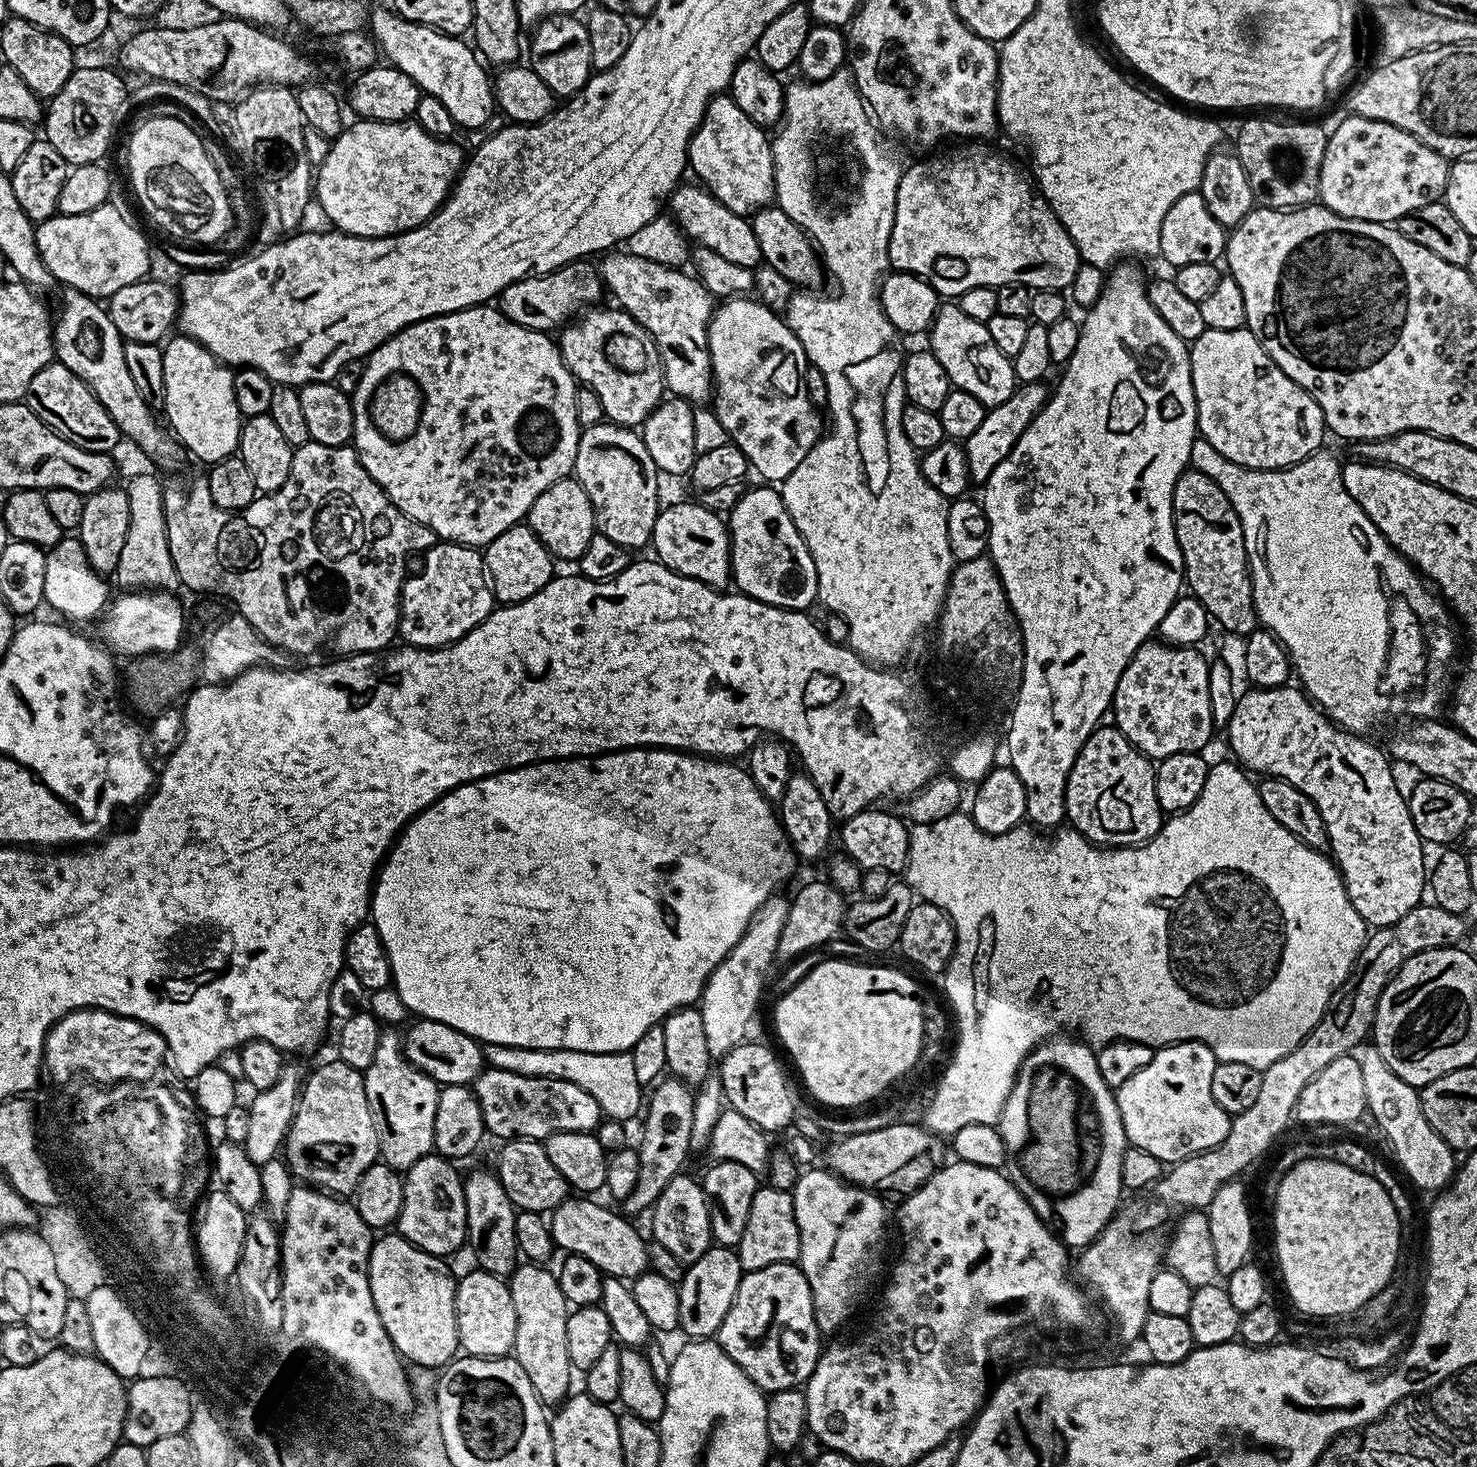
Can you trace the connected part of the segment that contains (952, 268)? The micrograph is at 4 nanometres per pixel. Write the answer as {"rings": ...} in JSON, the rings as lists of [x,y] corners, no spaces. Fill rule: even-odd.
{"rings":[[[972,142],[969,148],[956,152],[953,156],[936,156],[933,160],[920,160],[903,169],[898,182],[898,194],[894,206],[894,226],[888,243],[888,262],[895,271],[909,272],[912,276],[918,276],[944,298],[958,298],[966,290],[974,290],[974,286],[986,286],[987,288],[1001,288],[1003,284],[1025,284],[1026,287],[1039,290],[1041,288],[1055,288],[1068,290],[1068,287],[1076,280],[1076,275],[1082,269],[1082,261],[1078,254],[1078,246],[1074,246],[1074,238],[1062,226],[1062,222],[1054,214],[1054,210],[1048,205],[1047,200],[1040,195],[1037,185],[1031,179],[1028,180],[1003,156],[992,148],[987,148],[987,143]]]}

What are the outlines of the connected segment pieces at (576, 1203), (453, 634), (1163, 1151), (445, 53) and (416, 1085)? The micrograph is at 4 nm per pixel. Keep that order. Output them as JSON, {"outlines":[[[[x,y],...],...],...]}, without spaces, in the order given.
{"outlines":[[[[569,1198],[562,1201],[551,1213],[552,1242],[557,1249],[565,1248],[565,1253],[590,1258],[590,1262],[594,1262],[594,1266],[598,1266],[605,1276],[619,1276],[628,1282],[649,1271],[648,1244],[640,1237],[631,1219],[625,1218],[619,1211],[611,1212],[595,1204],[592,1201],[595,1199],[576,1199],[580,1200]]],[[[437,542],[433,548],[428,549],[423,553],[422,560],[424,565],[421,566],[420,572],[413,571],[411,575],[405,579],[402,590],[400,591],[400,627],[398,629],[399,635],[404,636],[403,643],[413,648],[444,648],[448,644],[460,640],[470,630],[474,630],[474,626],[478,626],[485,618],[491,614],[494,607],[494,597],[492,594],[492,585],[488,583],[488,573],[484,571],[484,558],[477,549],[469,548],[467,544],[450,544],[447,542]]],[[[1182,1040],[1178,1044],[1157,1047],[1150,1058],[1150,1066],[1138,1070],[1138,1074],[1132,1075],[1129,1080],[1122,1082],[1120,1088],[1115,1089],[1118,1114],[1122,1118],[1129,1145],[1152,1154],[1162,1165],[1171,1166],[1222,1143],[1232,1121],[1223,1108],[1218,1106],[1211,1093],[1217,1063],[1210,1046],[1198,1040]]],[[[387,7],[380,8],[371,13],[370,35],[376,41],[376,47],[382,53],[389,65],[398,70],[402,70],[420,88],[421,93],[438,98],[446,110],[450,110],[450,118],[461,129],[480,128],[492,116],[492,108],[497,107],[494,95],[494,84],[490,79],[489,69],[482,63],[481,57],[474,51],[471,43],[467,44],[467,39],[458,36],[447,36],[446,33],[438,31],[436,28],[428,28],[424,24],[415,24],[409,20],[403,20],[401,16],[396,15],[395,11]]],[[[384,1030],[380,1034],[380,1045],[378,1050],[374,1054],[374,1062],[370,1062],[370,1066],[363,1069],[364,1073],[364,1085],[366,1086],[366,1102],[370,1106],[372,1111],[372,1117],[376,1123],[376,1133],[380,1139],[380,1154],[379,1159],[383,1163],[390,1165],[391,1168],[397,1170],[407,1170],[410,1166],[414,1166],[414,1162],[418,1162],[418,1158],[429,1155],[433,1151],[432,1143],[434,1142],[434,1114],[438,1114],[438,1098],[440,1097],[441,1085],[435,1084],[432,1079],[424,1072],[415,1068],[409,1060],[404,1057],[404,1045],[399,1035],[395,1036],[395,1031]]]]}

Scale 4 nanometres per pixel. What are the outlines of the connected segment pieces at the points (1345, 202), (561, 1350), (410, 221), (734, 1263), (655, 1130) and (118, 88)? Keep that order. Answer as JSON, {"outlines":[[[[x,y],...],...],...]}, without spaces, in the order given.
{"outlines":[[[[1348,114],[1336,129],[1331,129],[1328,137],[1326,154],[1322,158],[1318,200],[1342,218],[1392,224],[1422,206],[1437,203],[1444,195],[1449,167],[1449,161],[1442,154],[1430,150],[1430,146],[1414,138],[1414,134],[1398,126],[1390,126],[1390,122]]],[[[524,1262],[517,1267],[507,1281],[514,1298],[516,1315],[516,1347],[514,1359],[526,1370],[530,1386],[545,1406],[559,1406],[568,1399],[574,1369],[570,1362],[570,1350],[566,1350],[566,1322],[570,1306],[562,1294],[562,1286],[555,1271],[543,1264]]],[[[363,118],[355,121],[357,124],[349,123],[345,127],[344,133],[331,141],[326,158],[314,172],[314,200],[320,203],[320,208],[324,211],[324,216],[329,220],[333,229],[348,232],[352,236],[395,236],[397,232],[405,232],[411,228],[416,228],[419,224],[425,224],[429,218],[439,210],[448,198],[448,193],[452,191],[452,185],[456,183],[456,178],[460,174],[461,168],[466,163],[466,152],[463,152],[453,141],[448,138],[431,136],[422,126],[406,120],[365,120]]],[[[713,1246],[702,1254],[693,1264],[687,1265],[684,1270],[684,1276],[679,1282],[680,1293],[678,1294],[678,1318],[680,1319],[679,1331],[685,1332],[688,1338],[712,1338],[716,1331],[722,1326],[722,1318],[730,1310],[730,1306],[736,1297],[736,1291],[740,1285],[742,1269],[740,1266],[739,1251],[733,1250],[728,1246]]],[[[667,1078],[652,1092],[652,1097],[647,1097],[646,1112],[648,1108],[648,1117],[644,1120],[644,1133],[640,1136],[638,1151],[640,1154],[640,1165],[638,1166],[638,1182],[634,1182],[634,1190],[622,1202],[622,1208],[629,1217],[636,1218],[639,1212],[647,1213],[656,1199],[670,1186],[670,1182],[675,1176],[681,1175],[685,1171],[684,1163],[690,1155],[690,1126],[694,1124],[694,1102],[696,1097],[693,1089],[685,1084],[683,1080]]],[[[108,66],[75,67],[62,90],[51,97],[49,108],[47,105],[44,138],[66,159],[69,167],[99,163],[110,148],[112,130],[118,122],[116,111],[127,93],[121,78]]]]}

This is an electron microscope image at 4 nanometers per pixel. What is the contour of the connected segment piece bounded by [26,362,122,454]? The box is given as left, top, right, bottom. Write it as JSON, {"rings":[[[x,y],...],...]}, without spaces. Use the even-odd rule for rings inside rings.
{"rings":[[[58,362],[46,365],[38,370],[38,374],[34,374],[34,378],[30,378],[26,403],[30,410],[34,410],[34,414],[38,414],[38,418],[42,418],[46,426],[50,426],[59,436],[82,450],[108,454],[113,451],[111,448],[116,443],[121,443],[118,426],[110,418],[110,414],[106,414],[102,402],[98,402],[86,382],[82,382],[82,378],[78,378]]]}

